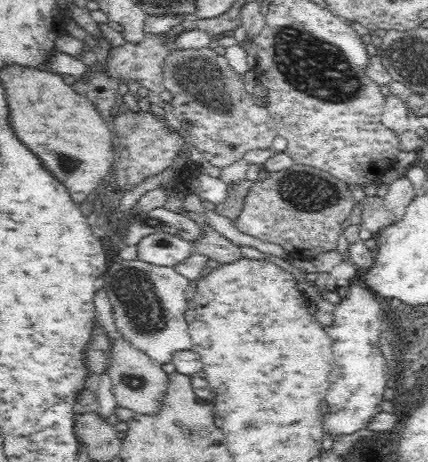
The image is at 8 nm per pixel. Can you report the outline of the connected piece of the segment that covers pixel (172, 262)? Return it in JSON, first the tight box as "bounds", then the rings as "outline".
{"bounds":[137,233,192,267],"outline":[[[166,233],[144,236],[137,245],[137,258],[156,266],[175,267],[192,253],[192,243]]]}

